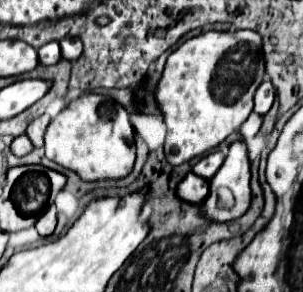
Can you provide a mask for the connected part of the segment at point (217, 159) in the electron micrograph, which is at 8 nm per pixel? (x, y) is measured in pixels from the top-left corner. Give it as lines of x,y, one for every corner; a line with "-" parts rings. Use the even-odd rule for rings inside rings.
213,151
213,153
205,155
205,157
193,167
193,171
195,171
199,177
211,179
211,177
219,171
219,167
223,165
223,159
225,159
225,155
223,155
221,151

